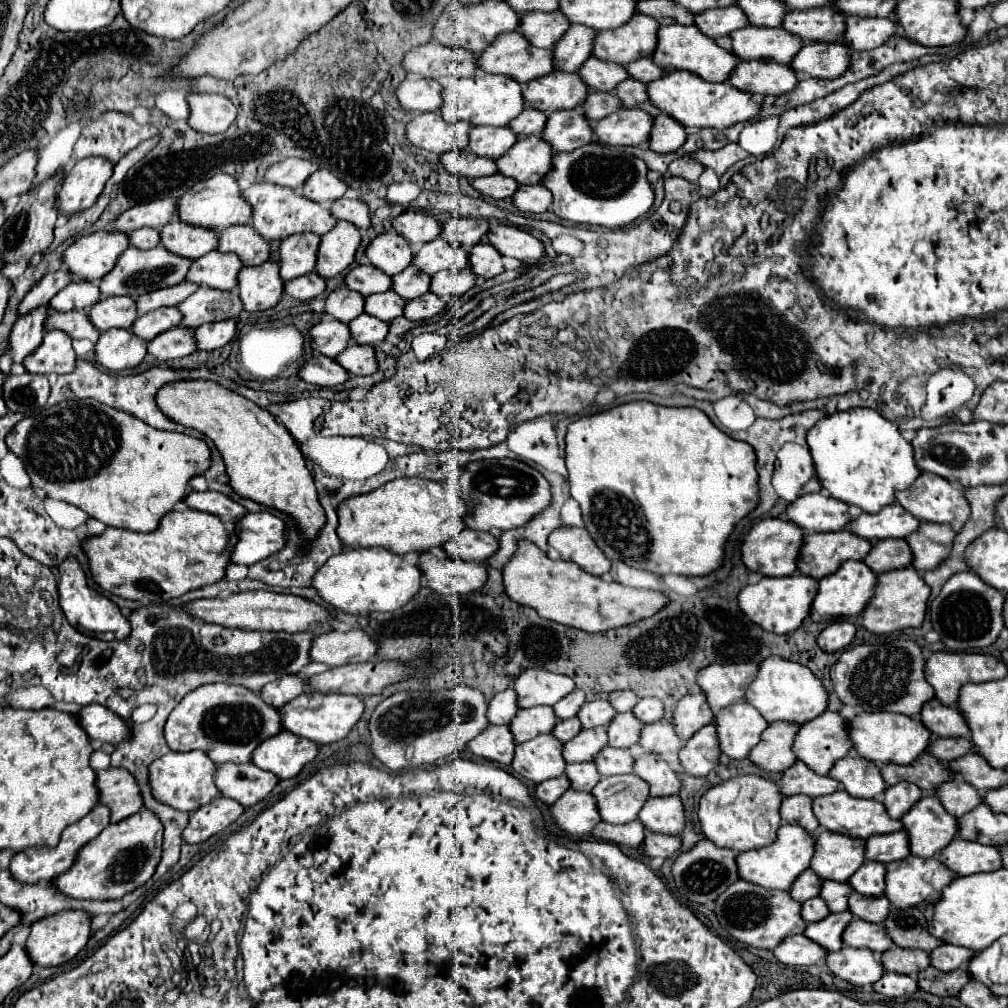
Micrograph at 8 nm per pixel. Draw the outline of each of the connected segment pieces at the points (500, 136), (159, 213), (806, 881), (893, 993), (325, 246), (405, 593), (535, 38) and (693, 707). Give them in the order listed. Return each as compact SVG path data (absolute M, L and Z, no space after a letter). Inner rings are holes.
M475 126L469 134L469 148L479 156L499 158L503 156L519 136L509 128L495 128L495 126Z
M161 198L161 200L151 200L145 204L137 204L123 212L123 216L117 218L117 230L119 232L131 232L143 226L151 228L161 228L167 222L177 218L177 200L175 198Z
M807 868L803 874L799 874L799 878L797 878L795 884L791 886L789 894L791 894L791 898L795 898L797 902L805 902L805 900L809 900L809 898L819 896L821 884L823 884L823 880L821 880L811 868Z
M885 972L883 978L873 984L873 990L881 992L883 996L897 998L897 996L911 996L913 992L919 990L919 986L917 986L917 980L913 976Z
M339 220L337 226L321 238L317 272L323 278L333 278L341 274L355 258L357 248L361 246L361 232L351 222Z
M359 548L329 558L313 576L311 586L329 608L365 616L371 612L393 612L405 606L421 588L421 572L415 564L403 562L401 556L385 548Z
M535 12L521 18L521 34L539 48L553 48L559 38L569 30L571 22L565 14L559 12Z
M697 692L697 694L687 694L685 698L681 698L673 714L673 722L675 722L675 730L679 738L689 740L703 726L715 724L715 714L709 708L703 692Z

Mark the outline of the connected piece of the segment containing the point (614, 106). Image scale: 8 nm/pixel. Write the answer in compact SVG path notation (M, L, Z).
M593 90L587 96L587 102L583 104L583 112L587 114L589 120L601 120L621 108L623 108L623 102L615 94L599 92L599 90Z

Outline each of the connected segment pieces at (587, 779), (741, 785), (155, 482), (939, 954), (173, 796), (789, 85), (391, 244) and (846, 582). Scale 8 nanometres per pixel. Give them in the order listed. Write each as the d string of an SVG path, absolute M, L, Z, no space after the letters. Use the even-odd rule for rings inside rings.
M575 762L565 768L567 778L571 780L573 790L593 790L593 786L601 780L601 774L595 762Z
M743 774L717 786L713 794L713 802L707 800L707 796L703 796L705 802L699 802L701 830L711 842L733 852L765 848L775 842L777 830L783 824L779 808L785 796L773 780L761 778L757 774Z
M67 400L67 402L59 402L55 406L49 406L45 410L41 410L39 414L33 414L33 416L27 416L23 420L19 420L13 430L7 434L5 438L7 442L7 448L17 456L21 458L21 462L25 464L27 468L27 474L31 478L31 486L33 488L41 488L45 490L45 494L49 498L55 498L55 500L63 500L63 502L69 502L77 508L81 508L83 512L87 512L91 518L107 524L107 526L113 526L113 528L125 528L125 530L135 530L135 532L151 532L157 528L157 522L163 514L167 514L169 510L175 508L177 502L181 502L189 490L187 482L191 476L197 476L197 474L203 474L207 468L209 468L209 448L203 440L199 438L191 438L191 436L185 436L185 434L177 434L177 432L165 432L165 430L157 430L157 428L151 428L147 426L143 420L131 416L131 414L125 414L121 410L115 410L115 408L109 408L97 400Z
M943 944L939 946L939 950L931 952L931 966L945 966L939 970L957 970L957 968L947 968L947 966L961 966L967 968L971 958L973 958L973 950L971 948L963 948L963 946L953 946L953 944Z
M201 750L183 752L183 754L169 752L157 758L149 766L149 786L151 786L154 797L163 804L175 810L181 810L181 812L195 812L207 802L215 800L219 794L213 782L213 772L215 772L215 764Z
M741 60L735 66L729 82L745 92L781 96L789 94L797 86L799 78L795 70L785 64L775 64L767 60Z
M385 232L369 244L365 256L371 260L373 266L381 268L389 276L395 276L413 264L415 254L407 238L397 232Z
M847 560L839 566L837 572L819 580L819 590L813 600L809 618L813 622L829 622L835 618L861 614L863 606L869 602L869 598L873 594L873 586L875 586L875 574L865 564L857 562L857 560Z

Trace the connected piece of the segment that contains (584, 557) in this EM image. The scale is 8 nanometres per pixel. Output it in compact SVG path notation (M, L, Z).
M569 526L555 528L549 534L549 546L557 550L559 558L579 564L585 572L593 576L603 576L609 572L611 562L597 548L597 544L593 542L593 538L587 534L585 528L569 528Z

